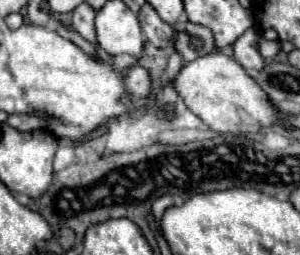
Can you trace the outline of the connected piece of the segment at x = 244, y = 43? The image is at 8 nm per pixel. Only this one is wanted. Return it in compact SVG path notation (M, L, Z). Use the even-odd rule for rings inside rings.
M249 29L245 31L233 45L235 49L235 59L247 69L247 71L261 71L265 67L265 59L259 53L257 47L257 31Z

